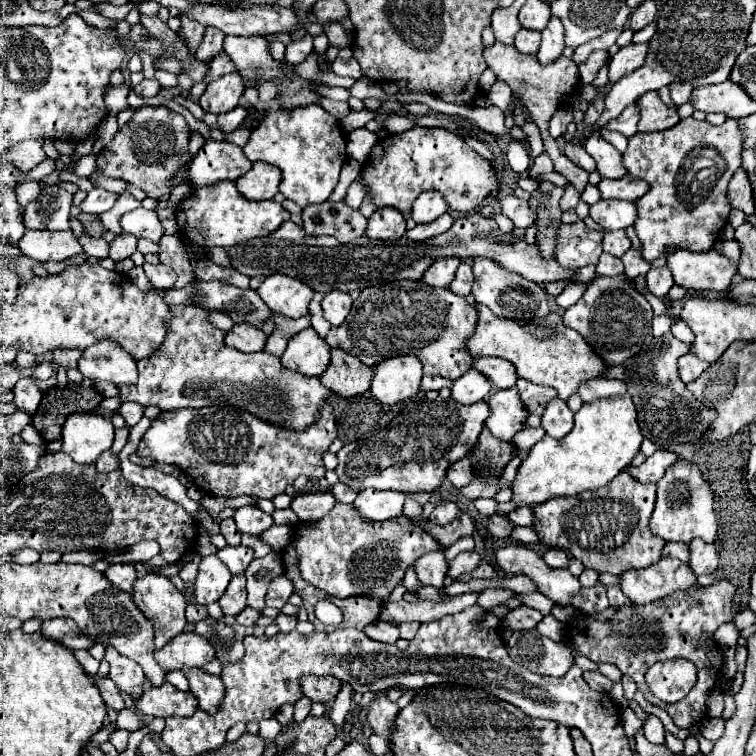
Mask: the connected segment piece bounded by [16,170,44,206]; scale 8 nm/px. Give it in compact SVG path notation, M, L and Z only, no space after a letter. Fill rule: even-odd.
M31 170L28 172L28 182L16 186L16 196L18 196L18 202L20 202L22 206L28 206L28 202L32 202L32 200L38 198L38 194L40 194L40 184L35 177L42 176L44 176L44 174L39 170Z

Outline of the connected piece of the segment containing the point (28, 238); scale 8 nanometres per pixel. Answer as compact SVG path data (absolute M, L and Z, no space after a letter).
M26 230L20 240L20 250L38 262L62 262L82 252L74 232L68 230Z

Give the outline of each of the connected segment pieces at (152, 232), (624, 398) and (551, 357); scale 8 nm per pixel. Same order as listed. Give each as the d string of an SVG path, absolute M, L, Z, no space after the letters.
M136 208L132 212L126 212L120 218L122 230L128 234L134 234L138 238L148 238L152 242L158 242L164 236L164 228L156 216L156 210L146 210L146 208Z
M626 392L616 398L600 398L584 404L574 414L574 426L562 440L544 436L524 456L516 480L514 502L518 506L536 506L554 496L576 496L586 490L606 486L638 454L642 432L636 420L632 396Z
M476 304L476 310L478 324L472 338L468 338L466 342L468 352L472 356L498 356L512 362L520 378L554 388L562 400L568 400L568 396L578 390L580 382L598 378L606 368L606 364L584 342L584 338L576 330L566 328L562 316L558 314L548 314L546 320L536 318L522 322L494 316L492 310L480 304Z

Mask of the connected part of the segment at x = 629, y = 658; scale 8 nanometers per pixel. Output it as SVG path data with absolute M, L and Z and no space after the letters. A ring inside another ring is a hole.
M718 580L706 588L690 588L684 592L668 594L666 598L654 600L650 604L620 608L608 608L600 614L586 616L582 614L574 626L568 628L568 642L592 662L610 662L622 670L622 674L632 676L638 688L648 698L648 686L644 682L644 670L660 660L684 658L696 664L698 679L690 694L678 704L666 704L658 700L658 706L664 708L676 726L688 728L694 720L706 716L706 698L708 690L716 684L716 676L722 670L722 656L716 650L712 638L714 630L722 622L732 620L732 596L734 586L726 580Z

